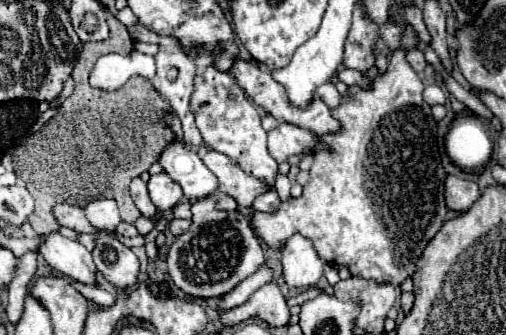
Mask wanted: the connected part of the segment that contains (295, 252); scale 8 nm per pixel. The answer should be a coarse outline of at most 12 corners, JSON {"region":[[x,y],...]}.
{"region":[[311,241],[283,247],[283,277],[291,289],[315,287],[323,261]]}

